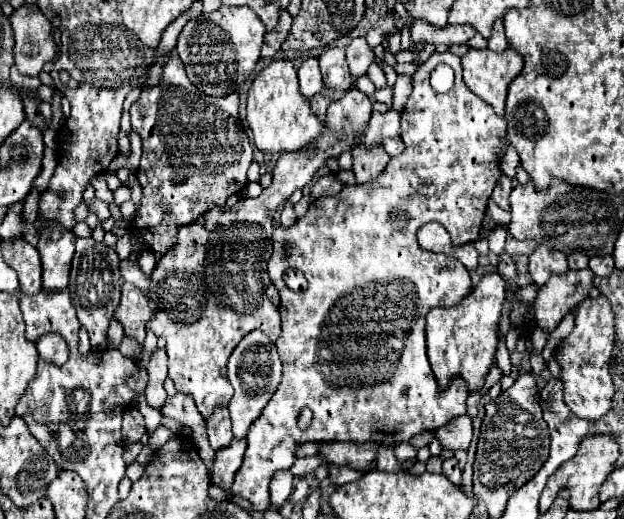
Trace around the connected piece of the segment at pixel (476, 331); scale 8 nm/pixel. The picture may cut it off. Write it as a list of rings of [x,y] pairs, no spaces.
[[[491,272],[481,276],[479,284],[457,306],[429,310],[427,356],[441,388],[447,388],[451,376],[461,376],[469,384],[471,392],[483,386],[483,378],[495,360],[499,344],[499,318],[503,302],[505,302],[505,280],[497,272]]]

